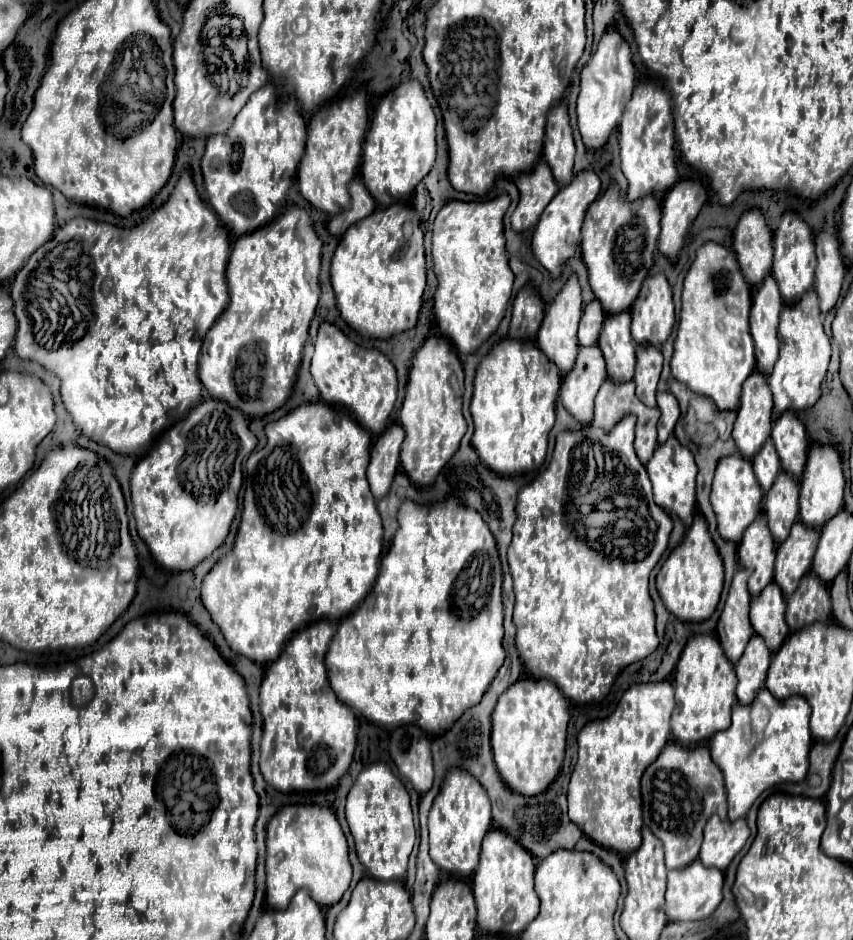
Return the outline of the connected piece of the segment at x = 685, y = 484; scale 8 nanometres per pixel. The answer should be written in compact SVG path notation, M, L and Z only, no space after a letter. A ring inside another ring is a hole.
M670 436L664 444L658 444L652 458L646 464L648 476L654 486L654 500L658 506L666 508L666 512L674 512L680 520L690 526L692 516L696 512L696 462L688 448L684 448L674 436Z

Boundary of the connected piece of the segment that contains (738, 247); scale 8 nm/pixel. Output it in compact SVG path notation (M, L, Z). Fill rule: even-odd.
M760 208L746 210L734 230L732 250L738 256L742 274L752 286L762 284L772 268L772 232Z

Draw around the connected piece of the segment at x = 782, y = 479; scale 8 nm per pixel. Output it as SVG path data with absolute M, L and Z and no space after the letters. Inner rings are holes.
M782 470L764 498L768 528L778 544L788 536L790 526L798 520L798 492L800 482Z

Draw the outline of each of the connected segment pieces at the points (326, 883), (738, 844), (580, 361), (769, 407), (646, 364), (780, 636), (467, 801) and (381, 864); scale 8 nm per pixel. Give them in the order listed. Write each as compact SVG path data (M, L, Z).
M290 804L284 806L266 828L266 904L286 908L298 888L308 888L312 900L320 906L336 904L346 892L352 866L348 858L348 840L330 806Z
M712 816L704 828L704 842L700 848L700 860L718 870L726 870L732 858L744 848L750 836L746 820L720 820Z
M580 346L574 368L564 376L560 402L580 422L588 424L594 414L594 398L606 380L606 364L598 346Z
M754 370L742 384L738 418L734 422L734 442L738 452L752 460L754 452L770 438L772 430L774 400L770 396L768 376L760 370Z
M638 344L636 346L636 396L646 406L656 406L656 384L662 372L662 354L660 348L654 344Z
M770 582L750 606L750 622L758 636L762 636L768 648L774 652L788 638L790 628L784 620L786 596L776 582Z
M460 768L448 770L442 790L436 796L434 806L430 810L428 828L430 828L430 856L438 864L438 868L458 878L472 876L472 872L478 866L482 838L492 828L492 812L486 790L470 772Z
M374 762L360 772L346 798L346 820L356 840L358 858L368 874L378 880L402 880L408 870L416 830L408 790L390 766Z

